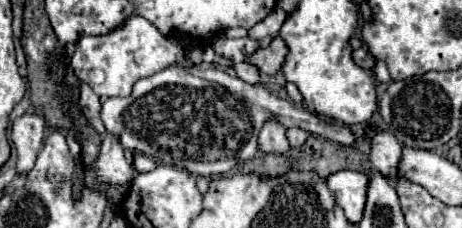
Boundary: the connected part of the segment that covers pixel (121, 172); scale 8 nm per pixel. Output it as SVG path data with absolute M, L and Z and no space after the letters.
M112 134L104 136L100 154L92 164L92 168L98 176L98 182L110 184L110 186L128 186L134 178L134 168L124 160L122 146L118 138L114 138Z

